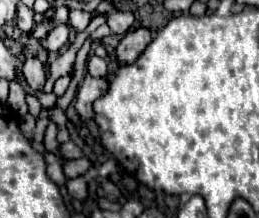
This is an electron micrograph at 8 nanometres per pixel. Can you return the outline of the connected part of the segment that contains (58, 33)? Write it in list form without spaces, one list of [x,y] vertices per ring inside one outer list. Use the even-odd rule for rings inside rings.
[[[57,25],[47,33],[45,39],[41,39],[41,45],[47,51],[59,51],[69,41],[69,25]]]

